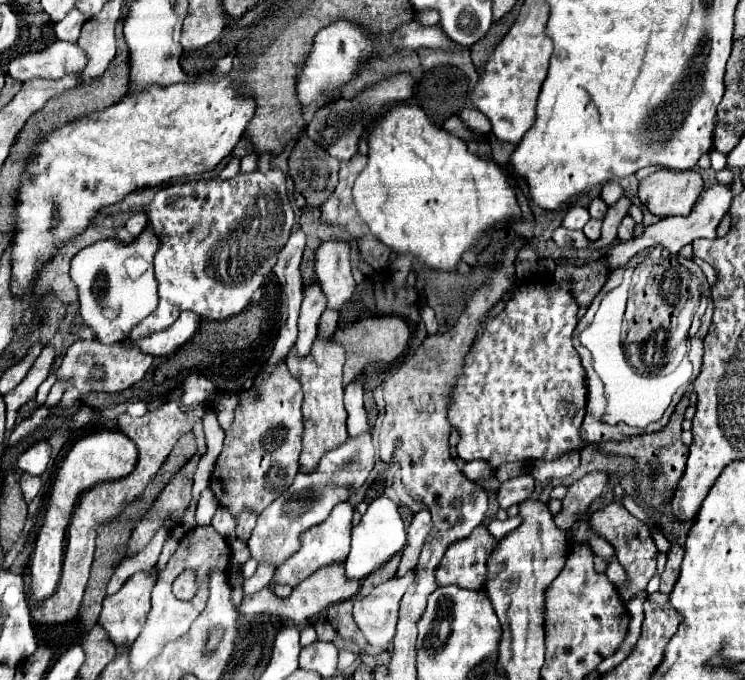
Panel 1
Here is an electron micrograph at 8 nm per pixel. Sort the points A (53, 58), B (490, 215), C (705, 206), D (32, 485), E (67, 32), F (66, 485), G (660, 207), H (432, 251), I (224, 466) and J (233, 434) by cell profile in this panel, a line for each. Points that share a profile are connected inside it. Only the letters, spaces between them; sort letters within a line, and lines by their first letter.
A
B H
C
D
E
F
G
I J

